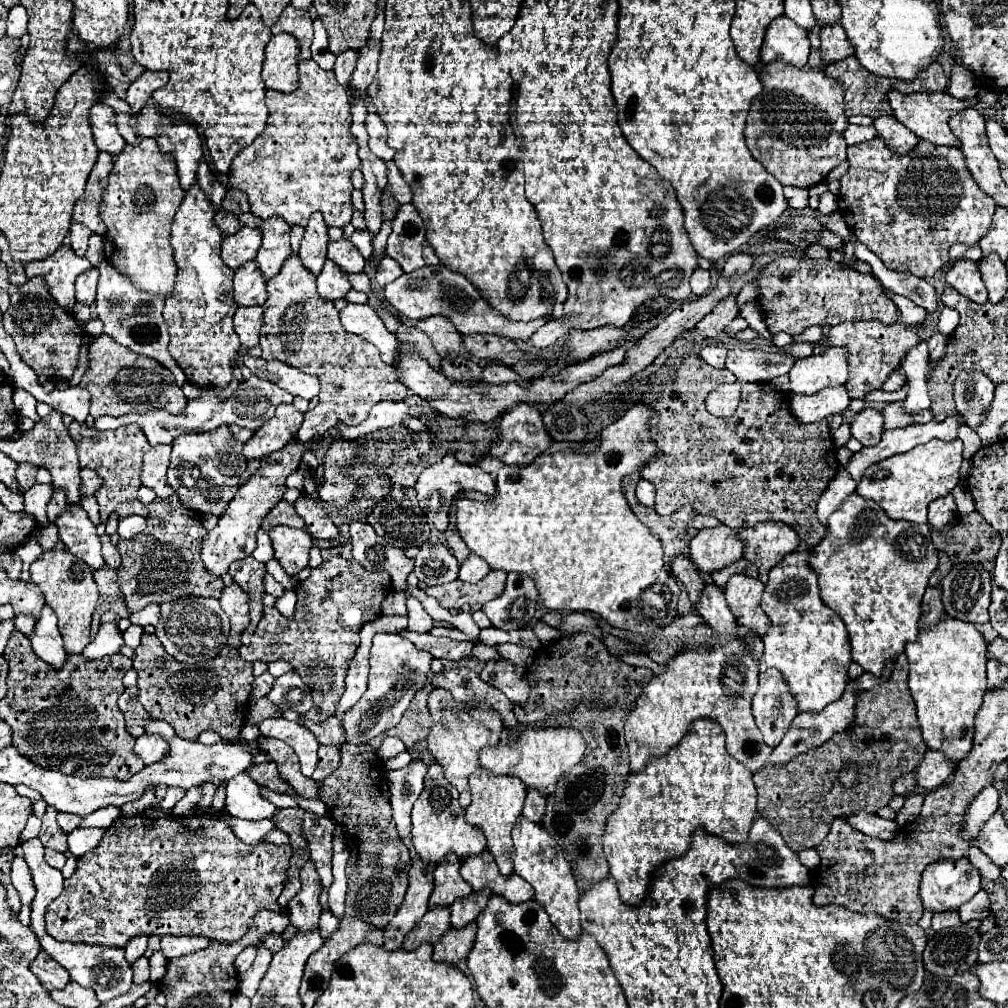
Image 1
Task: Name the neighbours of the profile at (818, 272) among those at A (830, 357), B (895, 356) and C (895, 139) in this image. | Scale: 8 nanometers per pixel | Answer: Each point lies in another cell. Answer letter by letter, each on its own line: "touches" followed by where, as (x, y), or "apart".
A: apart
B: touches (867, 321)
C: apart

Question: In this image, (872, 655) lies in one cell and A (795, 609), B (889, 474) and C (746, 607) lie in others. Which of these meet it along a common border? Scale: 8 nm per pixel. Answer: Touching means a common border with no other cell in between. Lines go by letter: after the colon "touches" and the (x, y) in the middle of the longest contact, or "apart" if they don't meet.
A: touches (828, 606)
B: touches (886, 512)
C: apart

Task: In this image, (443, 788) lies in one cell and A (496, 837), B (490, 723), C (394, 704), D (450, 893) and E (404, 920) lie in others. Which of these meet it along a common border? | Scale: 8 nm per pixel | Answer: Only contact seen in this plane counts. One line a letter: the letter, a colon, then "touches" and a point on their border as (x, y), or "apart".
A: touches (476, 827)
B: touches (449, 782)
C: apart
D: touches (449, 854)
E: touches (428, 860)

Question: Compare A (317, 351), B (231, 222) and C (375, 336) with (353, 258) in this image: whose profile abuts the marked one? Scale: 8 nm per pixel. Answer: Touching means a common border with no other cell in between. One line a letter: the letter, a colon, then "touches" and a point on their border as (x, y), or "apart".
A: apart
B: apart
C: apart

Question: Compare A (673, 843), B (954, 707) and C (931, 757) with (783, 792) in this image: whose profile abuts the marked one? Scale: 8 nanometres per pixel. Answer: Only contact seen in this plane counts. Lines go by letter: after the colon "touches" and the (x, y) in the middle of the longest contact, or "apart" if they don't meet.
A: touches (756, 791)
B: touches (914, 702)
C: touches (920, 760)

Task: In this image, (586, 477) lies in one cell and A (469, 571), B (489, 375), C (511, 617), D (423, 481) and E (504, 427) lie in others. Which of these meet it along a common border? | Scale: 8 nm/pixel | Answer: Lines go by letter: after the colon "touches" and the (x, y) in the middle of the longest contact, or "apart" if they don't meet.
A: touches (482, 559)
B: apart
C: touches (530, 579)
D: touches (497, 487)
E: touches (528, 464)

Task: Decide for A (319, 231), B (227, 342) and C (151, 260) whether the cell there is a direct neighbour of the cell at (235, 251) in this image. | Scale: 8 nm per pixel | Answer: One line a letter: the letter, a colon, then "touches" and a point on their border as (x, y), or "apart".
A: apart
B: touches (222, 258)
C: apart

